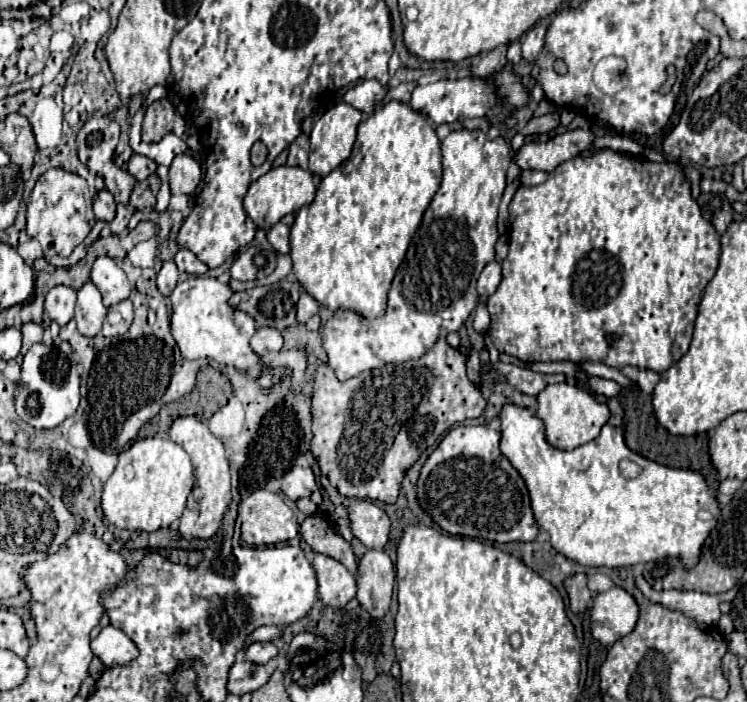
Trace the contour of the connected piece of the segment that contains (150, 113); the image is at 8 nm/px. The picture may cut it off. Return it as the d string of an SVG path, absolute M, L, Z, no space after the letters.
M167 98L154 101L144 115L142 141L158 143L166 133L170 132L182 137L185 134L184 119Z

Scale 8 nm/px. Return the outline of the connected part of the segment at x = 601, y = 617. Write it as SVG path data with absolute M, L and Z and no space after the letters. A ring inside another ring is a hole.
M612 587L594 597L592 605L592 635L602 645L612 645L628 635L638 619L638 605L630 593Z

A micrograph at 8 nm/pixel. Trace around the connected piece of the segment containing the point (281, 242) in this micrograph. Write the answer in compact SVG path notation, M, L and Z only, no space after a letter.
M286 215L280 219L270 231L268 231L268 241L278 253L288 253L290 251L290 227L294 223L294 215Z

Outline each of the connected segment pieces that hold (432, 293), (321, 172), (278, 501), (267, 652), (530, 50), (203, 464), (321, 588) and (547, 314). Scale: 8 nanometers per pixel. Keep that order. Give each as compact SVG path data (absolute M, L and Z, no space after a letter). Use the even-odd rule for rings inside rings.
M458 129L442 141L444 177L396 271L386 313L378 319L366 319L356 311L338 309L320 329L328 365L340 381L388 363L416 361L432 349L438 337L464 325L478 303L476 281L484 265L494 261L496 217L510 161L506 139L488 141L478 129Z
M348 103L328 109L310 133L310 173L324 177L350 157L362 115Z
M254 491L240 503L238 517L242 519L242 539L248 545L264 547L298 535L296 515L278 493Z
M252 643L246 649L246 659L252 663L258 663L258 665L268 663L276 655L278 655L278 649L274 643Z
M538 23L526 33L526 37L522 41L522 55L526 61L534 61L538 57L538 53L544 47L544 41L546 41L546 31L548 31L548 25Z
M178 417L170 427L170 439L184 447L184 451L192 457L194 465L194 489L188 497L188 505L180 517L178 531L182 537L202 537L210 539L222 525L222 517L230 503L230 469L228 459L224 455L224 445L218 437L214 437L206 423L196 417Z
M316 553L312 561L316 581L318 581L318 597L328 607L344 607L356 595L356 581L348 569L334 561L328 555Z
M602 149L594 157L574 157L560 163L542 185L524 187L520 185L516 195L510 201L510 251L502 261L502 283L494 295L488 297L490 311L490 329L488 337L494 347L506 355L512 355L524 363L530 361L572 361L572 363L604 363L608 367L622 369L626 365L638 369L652 369L664 373L672 363L676 363L690 347L694 321L698 317L700 301L706 285L716 275L720 255L720 235L700 215L698 203L690 197L690 185L686 183L680 167L676 163L648 163L624 153ZM608 335L618 335L620 339L610 345Z

